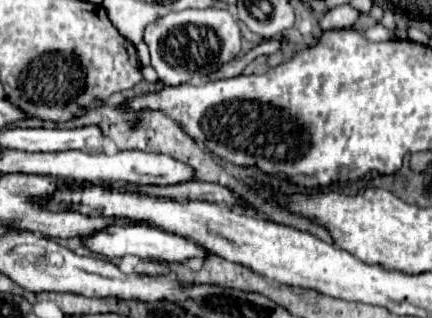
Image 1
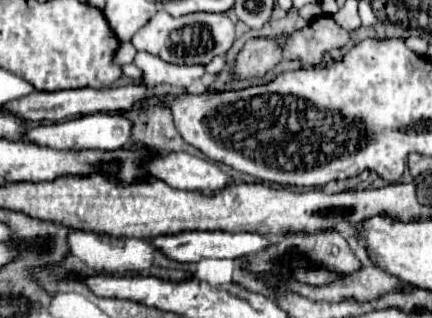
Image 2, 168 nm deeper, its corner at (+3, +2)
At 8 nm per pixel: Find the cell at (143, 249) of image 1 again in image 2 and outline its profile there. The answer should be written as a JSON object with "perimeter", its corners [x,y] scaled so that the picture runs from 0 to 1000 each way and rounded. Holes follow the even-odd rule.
{"perimeter":[[[447,723],[447,730],[414,730],[414,736],[373,736],[359,742],[350,755],[350,767],[377,792],[391,818],[405,824],[461,824],[470,811],[558,811],[572,805],[581,792],[600,792],[609,780],[623,774],[623,755],[604,736],[586,736],[586,730],[465,730],[465,723]]]}

